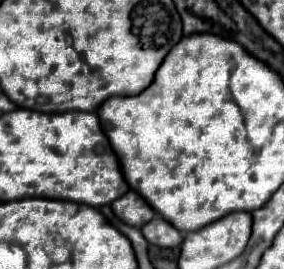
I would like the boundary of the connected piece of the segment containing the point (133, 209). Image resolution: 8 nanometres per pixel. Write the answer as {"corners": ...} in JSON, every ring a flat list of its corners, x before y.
{"corners":[[129,190,125,196,121,196,119,200,115,200,111,204,111,208,113,208,115,216,121,222,131,224,135,228,141,228,143,224,147,224,155,216,153,208,149,208,147,202,139,194,135,194,133,190]]}

